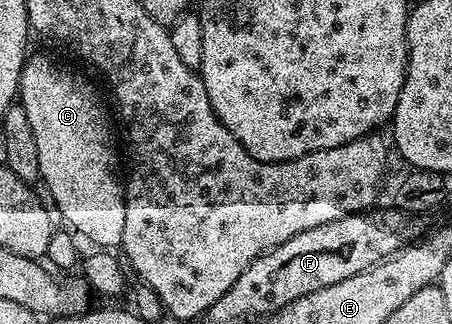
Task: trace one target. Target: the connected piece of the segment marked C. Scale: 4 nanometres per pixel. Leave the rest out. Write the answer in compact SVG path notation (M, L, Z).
M31 54L23 65L17 100L29 118L29 126L33 126L33 138L37 138L37 158L41 158L39 175L42 183L47 183L51 191L50 203L59 207L60 214L72 224L70 227L80 237L83 235L85 239L92 240L95 246L103 250L118 249L125 234L125 188L120 173L119 176L115 173L111 120L107 117L107 108L98 90L86 84L81 77L74 76L69 69L58 68L49 57Z

